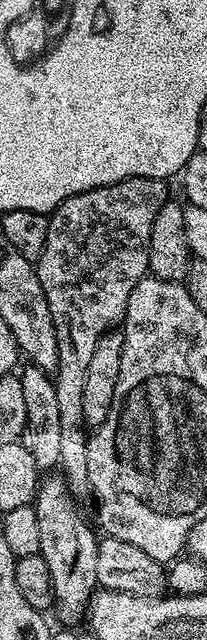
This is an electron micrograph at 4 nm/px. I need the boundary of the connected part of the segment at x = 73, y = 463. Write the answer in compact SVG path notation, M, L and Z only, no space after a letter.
M127 177L125 181L82 191L66 199L48 217L46 247L40 260L35 262L36 274L42 283L42 291L46 291L46 303L54 319L54 335L58 335L58 367L54 374L61 418L58 469L68 490L77 499L92 497L90 471L86 471L90 433L82 409L86 370L90 368L90 359L94 359L94 347L98 347L105 333L115 330L123 322L130 303L130 291L134 291L136 284L148 273L148 248L154 217L170 199L164 185L167 184L158 177Z

